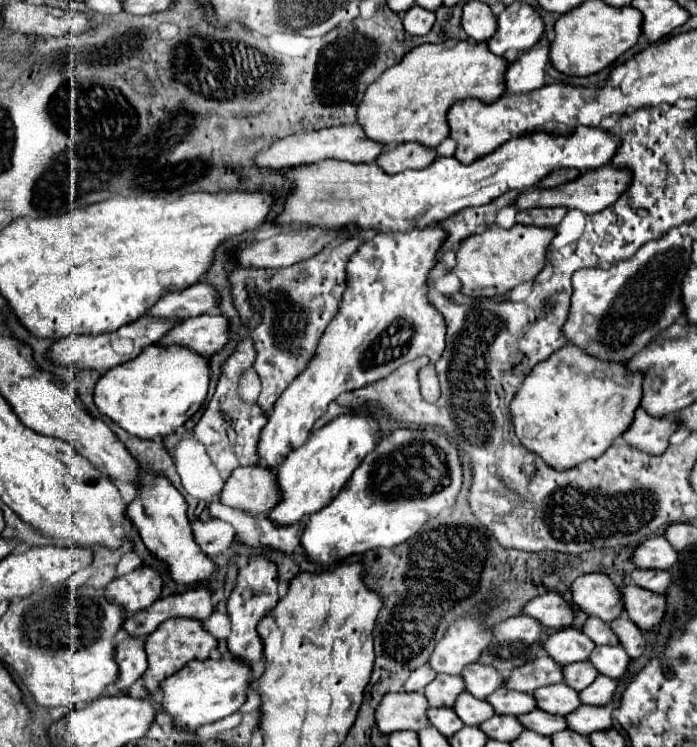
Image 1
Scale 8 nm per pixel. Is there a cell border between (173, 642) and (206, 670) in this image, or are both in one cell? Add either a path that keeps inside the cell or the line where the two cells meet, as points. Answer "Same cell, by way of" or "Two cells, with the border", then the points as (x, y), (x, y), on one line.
Two cells, with the border (161, 691), (160, 685), (162, 681), (166, 680), (166, 677), (174, 675), (174, 673), (188, 665), (190, 661), (205, 661), (210, 658)

